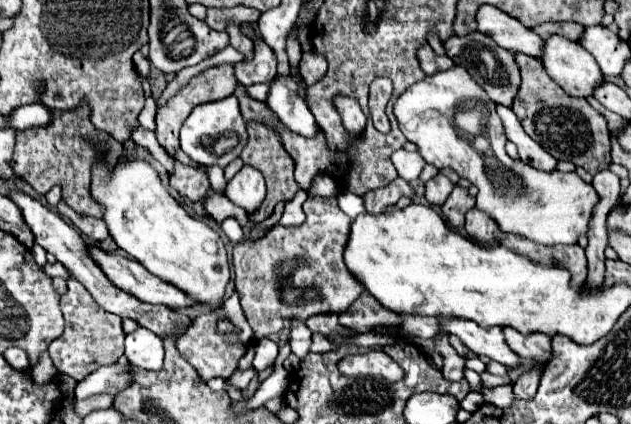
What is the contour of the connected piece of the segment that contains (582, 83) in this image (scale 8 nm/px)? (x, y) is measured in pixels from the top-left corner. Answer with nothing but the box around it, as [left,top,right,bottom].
[541,35,605,97]

